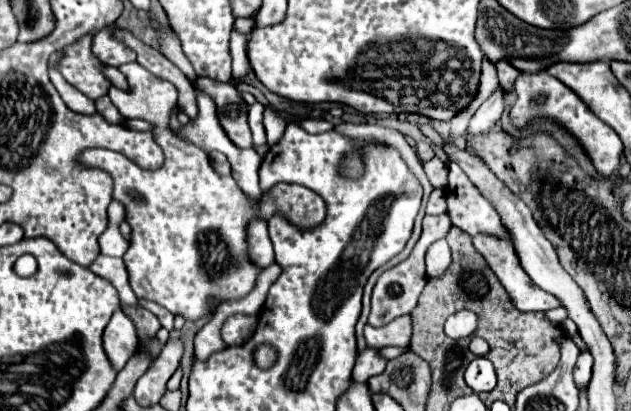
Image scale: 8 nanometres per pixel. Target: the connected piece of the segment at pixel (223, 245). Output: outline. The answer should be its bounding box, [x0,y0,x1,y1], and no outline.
[80,62,326,322]

